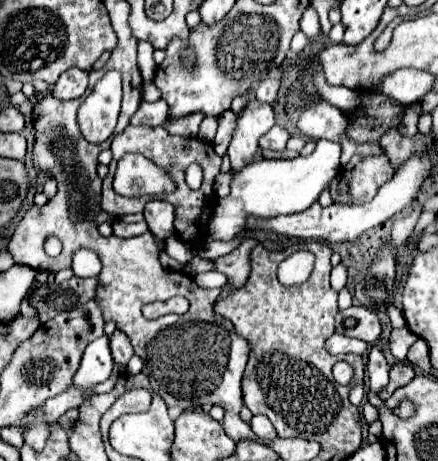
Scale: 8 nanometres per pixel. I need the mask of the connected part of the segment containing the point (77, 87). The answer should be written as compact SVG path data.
M71 68L59 76L57 84L53 86L53 96L59 100L71 100L83 96L85 90L87 90L87 72Z

